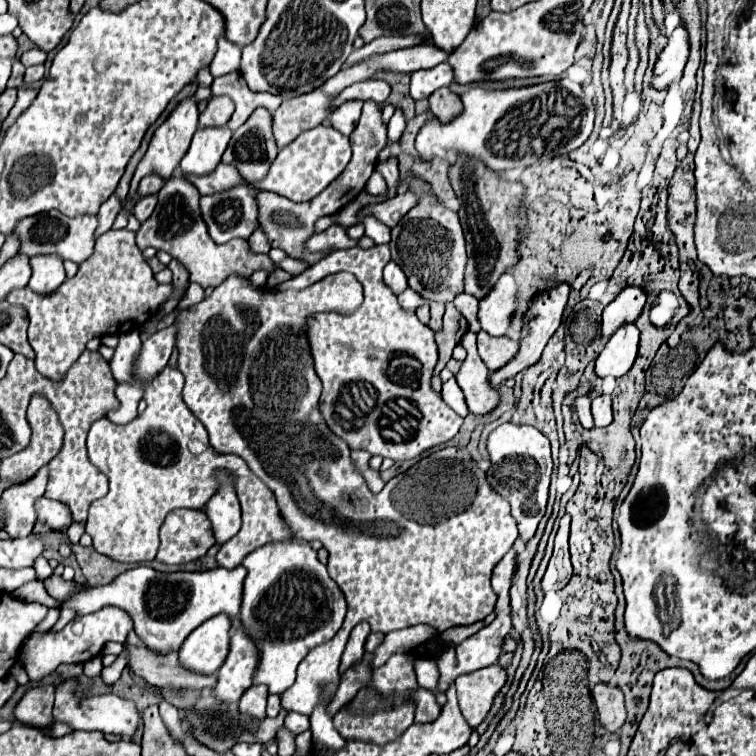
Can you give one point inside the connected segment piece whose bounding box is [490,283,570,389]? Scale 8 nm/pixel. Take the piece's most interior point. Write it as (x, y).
(543, 318)

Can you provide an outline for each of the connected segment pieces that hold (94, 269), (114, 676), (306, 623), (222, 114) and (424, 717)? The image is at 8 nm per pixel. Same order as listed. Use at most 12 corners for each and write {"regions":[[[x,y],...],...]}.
{"regions":[[[110,229],[52,295],[8,295],[54,381],[92,337],[142,329],[172,295]],[[124,649],[110,667],[100,675],[104,685],[114,685],[128,663]],[[304,541],[242,565],[254,683],[282,693],[346,601]],[[210,97],[200,113],[200,127],[224,127],[234,103],[228,97]],[[418,689],[415,723],[432,723],[440,715],[436,695]]]}

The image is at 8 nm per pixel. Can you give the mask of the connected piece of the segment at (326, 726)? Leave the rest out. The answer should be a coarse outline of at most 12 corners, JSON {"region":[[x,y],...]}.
{"region":[[318,703],[310,715],[314,739],[332,751],[344,747],[344,739],[332,725],[328,703]]}

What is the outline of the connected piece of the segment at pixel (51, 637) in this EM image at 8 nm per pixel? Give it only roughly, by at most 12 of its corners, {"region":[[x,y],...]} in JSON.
{"region":[[118,607],[32,633],[22,645],[30,681],[84,663],[134,623]]}

